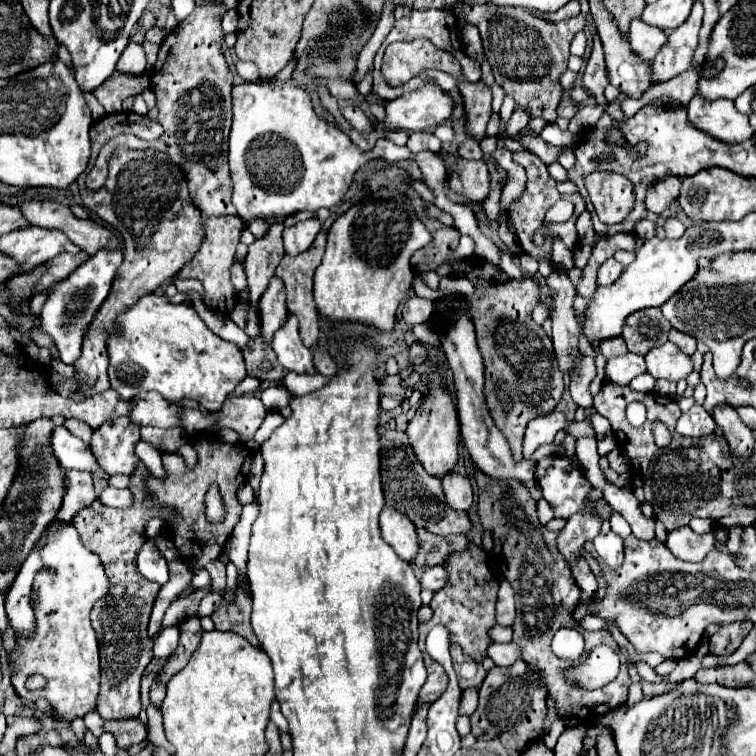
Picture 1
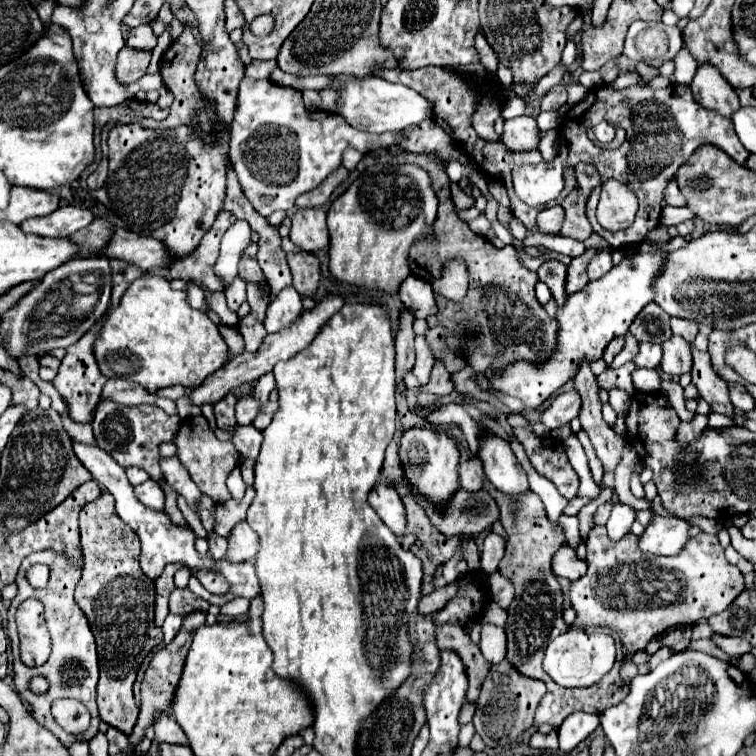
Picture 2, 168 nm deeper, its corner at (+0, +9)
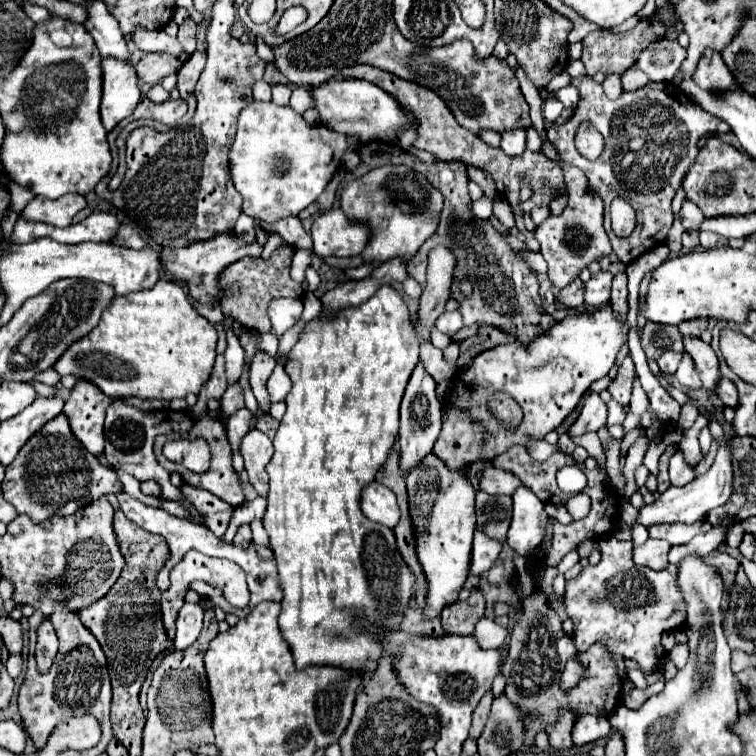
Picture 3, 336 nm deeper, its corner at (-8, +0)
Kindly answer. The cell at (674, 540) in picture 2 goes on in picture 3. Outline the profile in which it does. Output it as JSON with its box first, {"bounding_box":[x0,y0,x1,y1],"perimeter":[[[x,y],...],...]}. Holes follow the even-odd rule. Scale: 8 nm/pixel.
{"bounding_box":[633,538,669,570],"perimeter":[[[649,538],[645,544],[633,548],[633,562],[637,562],[637,566],[645,566],[645,568],[651,568],[651,570],[661,570],[669,564],[667,562],[667,552],[669,552],[669,544],[665,540]]]}

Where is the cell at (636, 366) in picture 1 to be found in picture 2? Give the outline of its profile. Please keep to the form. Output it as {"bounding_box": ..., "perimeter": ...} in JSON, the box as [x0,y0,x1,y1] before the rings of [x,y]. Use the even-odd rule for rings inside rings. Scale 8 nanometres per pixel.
{"bounding_box":[633,343,661,369],"perimeter":[[[639,343],[639,351],[633,359],[633,363],[637,367],[649,367],[649,369],[655,369],[661,361],[661,345],[655,345],[655,343]]]}

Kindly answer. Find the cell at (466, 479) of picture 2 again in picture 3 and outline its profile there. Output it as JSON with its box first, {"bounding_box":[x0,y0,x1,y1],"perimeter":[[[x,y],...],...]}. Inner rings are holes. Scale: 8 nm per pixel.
{"bounding_box":[479,466,523,496],"perimeter":[[[487,466],[479,486],[487,494],[509,494],[511,496],[519,486],[523,486],[523,482],[513,472],[497,470],[493,466]]]}

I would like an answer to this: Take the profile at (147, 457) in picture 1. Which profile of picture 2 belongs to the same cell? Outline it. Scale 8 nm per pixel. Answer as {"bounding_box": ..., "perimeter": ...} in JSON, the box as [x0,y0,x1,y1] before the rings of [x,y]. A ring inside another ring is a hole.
{"bounding_box":[159,457,201,513],"perimeter":[[[161,457],[159,459],[161,471],[165,475],[165,481],[181,495],[185,497],[187,505],[197,513],[197,503],[201,499],[201,491],[197,489],[197,485],[193,483],[193,479],[189,477],[189,473],[183,469],[183,465],[177,461],[177,457]]]}

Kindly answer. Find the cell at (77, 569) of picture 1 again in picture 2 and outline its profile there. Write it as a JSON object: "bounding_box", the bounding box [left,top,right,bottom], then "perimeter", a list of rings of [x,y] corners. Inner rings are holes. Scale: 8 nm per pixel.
{"bounding_box":[7,549,99,745],"perimeter":[[[53,549],[49,551],[37,551],[37,553],[31,553],[29,557],[23,559],[21,567],[19,567],[19,575],[15,579],[17,587],[19,587],[19,593],[17,597],[11,601],[11,607],[9,607],[9,615],[7,615],[7,631],[9,631],[9,637],[11,637],[11,651],[13,651],[13,681],[15,681],[15,691],[19,693],[19,697],[27,699],[33,707],[31,715],[43,725],[47,727],[53,735],[57,735],[61,739],[63,745],[71,745],[73,741],[77,739],[91,739],[97,729],[99,729],[99,713],[97,713],[97,703],[95,703],[95,685],[97,685],[97,679],[99,679],[99,665],[97,665],[97,649],[95,649],[95,637],[91,633],[91,627],[89,627],[89,621],[85,617],[85,613],[79,609],[79,605],[75,603],[75,587],[81,579],[81,573],[83,573],[83,567],[81,565],[75,565],[75,563],[69,563],[69,559],[65,557],[65,553],[57,553]],[[37,563],[45,563],[51,567],[51,575],[49,575],[49,581],[43,589],[35,589],[31,587],[31,583],[27,581],[27,569],[37,565]],[[27,599],[39,599],[43,605],[45,605],[45,625],[49,629],[49,635],[51,635],[51,641],[53,641],[53,651],[49,655],[49,661],[43,663],[41,667],[27,667],[21,663],[19,659],[19,653],[17,653],[17,629],[15,629],[15,611],[19,607],[19,603],[27,601]],[[35,675],[45,675],[51,683],[49,691],[45,695],[35,695],[29,691],[29,679],[35,677]],[[63,697],[71,697],[71,699],[77,699],[81,701],[89,713],[91,713],[91,725],[89,729],[85,731],[85,737],[77,737],[77,735],[71,735],[67,731],[63,731],[57,721],[53,719],[51,715],[51,703],[57,701],[57,699],[63,699]]]}

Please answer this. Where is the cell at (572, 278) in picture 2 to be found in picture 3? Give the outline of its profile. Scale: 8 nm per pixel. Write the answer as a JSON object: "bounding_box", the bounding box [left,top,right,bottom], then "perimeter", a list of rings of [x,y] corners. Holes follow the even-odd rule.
{"bounding_box":[555,278,583,310],"perimeter":[[[575,278],[569,286],[565,286],[565,290],[559,290],[559,296],[555,298],[555,304],[565,308],[565,310],[573,310],[579,308],[583,304],[583,292],[581,292],[581,280]]]}

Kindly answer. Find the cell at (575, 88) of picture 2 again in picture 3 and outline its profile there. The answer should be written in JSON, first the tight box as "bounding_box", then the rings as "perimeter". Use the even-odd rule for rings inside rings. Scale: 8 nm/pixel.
{"bounding_box":[539,86,579,110],"perimeter":[[[565,86],[565,88],[557,90],[557,92],[549,92],[547,88],[541,88],[539,92],[541,92],[543,100],[557,98],[557,100],[561,100],[561,102],[563,102],[563,106],[565,106],[565,108],[569,108],[569,110],[573,110],[573,108],[577,106],[577,102],[579,102],[579,92],[577,92],[573,86]]]}

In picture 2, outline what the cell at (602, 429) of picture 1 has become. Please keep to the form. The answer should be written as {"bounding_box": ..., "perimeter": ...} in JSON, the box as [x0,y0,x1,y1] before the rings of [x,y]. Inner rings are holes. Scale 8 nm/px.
{"bounding_box":[609,389,630,417],"perimeter":[[[613,389],[609,391],[609,404],[619,417],[624,417],[629,408],[630,397],[624,391]]]}

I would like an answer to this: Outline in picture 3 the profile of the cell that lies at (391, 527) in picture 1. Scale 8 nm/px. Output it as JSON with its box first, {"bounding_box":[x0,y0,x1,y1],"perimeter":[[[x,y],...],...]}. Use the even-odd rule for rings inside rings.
{"bounding_box":[361,482,399,528],"perimeter":[[[371,482],[369,486],[365,486],[361,494],[361,510],[369,520],[389,528],[393,528],[399,522],[397,498],[387,486],[379,482]]]}

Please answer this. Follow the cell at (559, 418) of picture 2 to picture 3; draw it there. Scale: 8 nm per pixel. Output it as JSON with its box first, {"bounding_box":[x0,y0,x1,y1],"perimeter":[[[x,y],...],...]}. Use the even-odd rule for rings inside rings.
{"bounding_box":[569,394,607,436],"perimeter":[[[587,394],[585,406],[575,420],[575,424],[569,428],[571,436],[581,436],[587,432],[597,432],[607,422],[607,404],[599,398],[599,394]]]}

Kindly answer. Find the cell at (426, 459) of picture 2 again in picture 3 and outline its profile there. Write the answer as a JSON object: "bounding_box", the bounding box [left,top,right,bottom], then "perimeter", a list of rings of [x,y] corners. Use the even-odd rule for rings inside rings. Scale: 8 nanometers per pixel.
{"bounding_box":[405,454,475,618],"perimeter":[[[429,454],[421,466],[409,470],[405,476],[409,494],[409,514],[413,522],[417,560],[427,578],[425,618],[437,618],[445,606],[459,598],[469,578],[469,554],[475,532],[475,490],[459,472],[449,470],[439,458]]]}

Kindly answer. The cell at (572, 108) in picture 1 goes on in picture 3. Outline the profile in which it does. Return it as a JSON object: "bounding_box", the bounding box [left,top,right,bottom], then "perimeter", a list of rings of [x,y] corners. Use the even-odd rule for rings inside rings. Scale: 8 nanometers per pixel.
{"bounding_box":[543,102,563,122],"perimeter":[[[545,102],[543,104],[543,114],[549,122],[555,122],[559,116],[561,116],[561,110],[563,110],[563,104],[561,102]]]}

